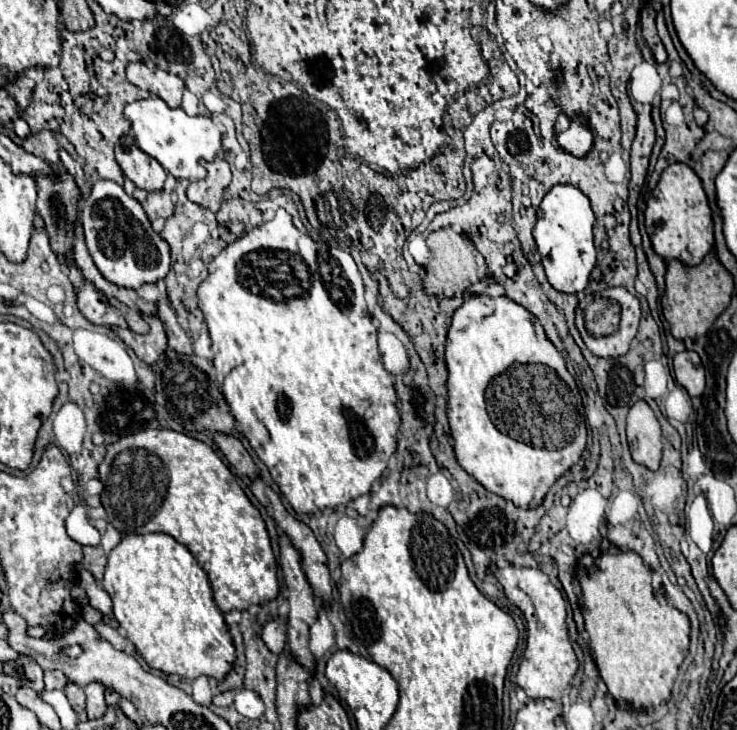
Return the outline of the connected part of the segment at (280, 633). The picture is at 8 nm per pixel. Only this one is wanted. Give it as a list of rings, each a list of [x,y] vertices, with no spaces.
[[[271,620],[271,622],[267,622],[265,628],[263,628],[261,638],[263,638],[265,646],[267,646],[273,654],[281,654],[283,646],[285,646],[285,640],[287,640],[287,636],[285,636],[285,628],[279,624],[279,620]]]

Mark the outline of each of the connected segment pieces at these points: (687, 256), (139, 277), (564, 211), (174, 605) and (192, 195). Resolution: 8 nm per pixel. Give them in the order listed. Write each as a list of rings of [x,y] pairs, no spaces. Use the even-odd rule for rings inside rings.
[[[681,162],[667,166],[651,192],[645,208],[645,230],[651,238],[653,250],[661,258],[675,258],[685,266],[697,266],[713,248],[713,220],[697,174]]]
[[[99,180],[91,188],[91,194],[81,206],[81,224],[85,230],[85,244],[89,248],[89,254],[99,268],[99,272],[113,284],[123,288],[139,288],[145,282],[157,282],[159,278],[165,278],[169,272],[169,246],[167,242],[151,228],[149,218],[145,216],[141,204],[127,196],[125,190],[111,180]]]
[[[553,186],[537,210],[533,238],[543,260],[549,284],[563,294],[577,294],[589,284],[589,274],[595,268],[593,246],[595,216],[589,198],[575,186]]]
[[[135,534],[135,536],[125,536],[111,552],[109,552],[109,560],[107,560],[107,568],[105,568],[105,590],[107,594],[111,596],[113,600],[113,614],[115,614],[115,620],[119,622],[121,628],[125,628],[127,632],[127,638],[135,644],[137,652],[141,654],[141,658],[155,670],[161,670],[165,674],[177,674],[181,678],[199,678],[199,676],[207,676],[207,678],[215,678],[217,682],[223,682],[227,678],[227,674],[233,670],[235,666],[235,646],[233,646],[233,638],[229,634],[229,628],[223,620],[223,612],[215,606],[215,600],[213,600],[213,592],[211,592],[211,584],[209,584],[209,578],[207,574],[203,572],[203,568],[197,564],[197,560],[191,556],[191,552],[179,544],[177,540],[173,540],[169,534]]]
[[[215,158],[213,162],[201,162],[207,170],[205,180],[191,182],[187,188],[187,198],[211,212],[217,212],[223,202],[223,192],[229,186],[232,179],[229,164],[221,158]]]

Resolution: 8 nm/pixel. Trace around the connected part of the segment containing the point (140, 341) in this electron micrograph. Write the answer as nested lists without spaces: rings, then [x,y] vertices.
[[[153,318],[153,330],[145,336],[141,334],[135,334],[131,332],[129,328],[119,328],[119,326],[113,326],[113,332],[129,346],[135,350],[135,354],[139,356],[139,360],[147,362],[147,364],[155,364],[159,360],[159,356],[165,352],[167,348],[167,340],[165,340],[165,330],[159,324],[155,324],[155,318]]]

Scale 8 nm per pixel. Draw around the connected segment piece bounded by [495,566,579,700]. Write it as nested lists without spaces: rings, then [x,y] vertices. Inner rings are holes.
[[[505,566],[495,572],[505,596],[523,612],[527,620],[527,648],[517,672],[517,684],[529,698],[561,700],[563,690],[571,688],[571,678],[577,672],[577,656],[567,638],[565,600],[561,592],[549,582],[549,576],[539,568]]]

